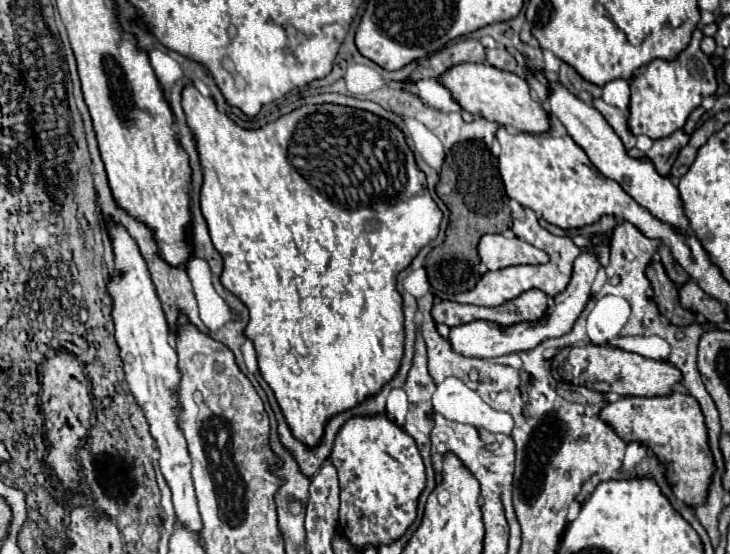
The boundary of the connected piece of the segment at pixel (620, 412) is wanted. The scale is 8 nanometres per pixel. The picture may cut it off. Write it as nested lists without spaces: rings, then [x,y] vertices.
[[[672,391],[664,397],[624,397],[606,403],[600,409],[600,419],[608,423],[624,443],[634,441],[648,447],[656,459],[666,465],[668,485],[680,501],[690,507],[704,503],[714,461],[708,449],[704,415],[694,397],[680,391]]]

